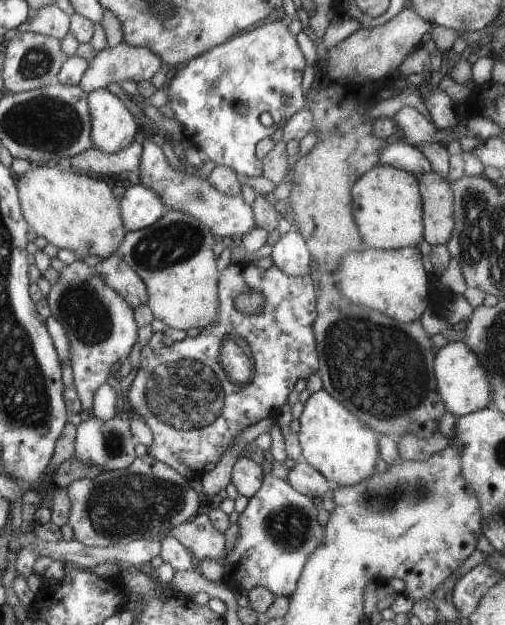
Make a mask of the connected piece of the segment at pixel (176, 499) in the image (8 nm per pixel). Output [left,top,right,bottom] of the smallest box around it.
[67,455,199,546]

